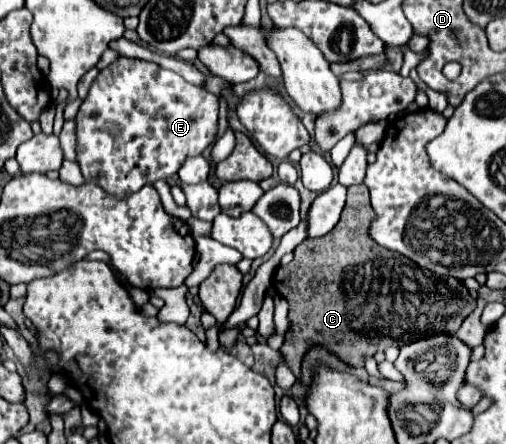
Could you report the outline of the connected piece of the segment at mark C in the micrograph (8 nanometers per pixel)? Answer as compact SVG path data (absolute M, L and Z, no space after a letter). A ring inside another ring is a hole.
M365 185L349 187L347 203L335 229L319 239L305 239L295 249L295 259L291 261L291 265L275 269L273 287L287 299L289 319L293 323L291 331L285 335L281 357L297 377L301 375L301 359L315 345L329 349L333 355L337 355L351 367L363 367L365 357L375 355L377 351L385 351L385 347L389 345L403 347L409 341L423 339L439 331L455 333L461 327L463 319L475 309L475 299L469 297L467 287L457 279L439 277L427 269L421 269L419 265L411 263L399 253L387 251L379 247L375 241L371 241L367 231L373 217L375 213L369 203L367 187Z

